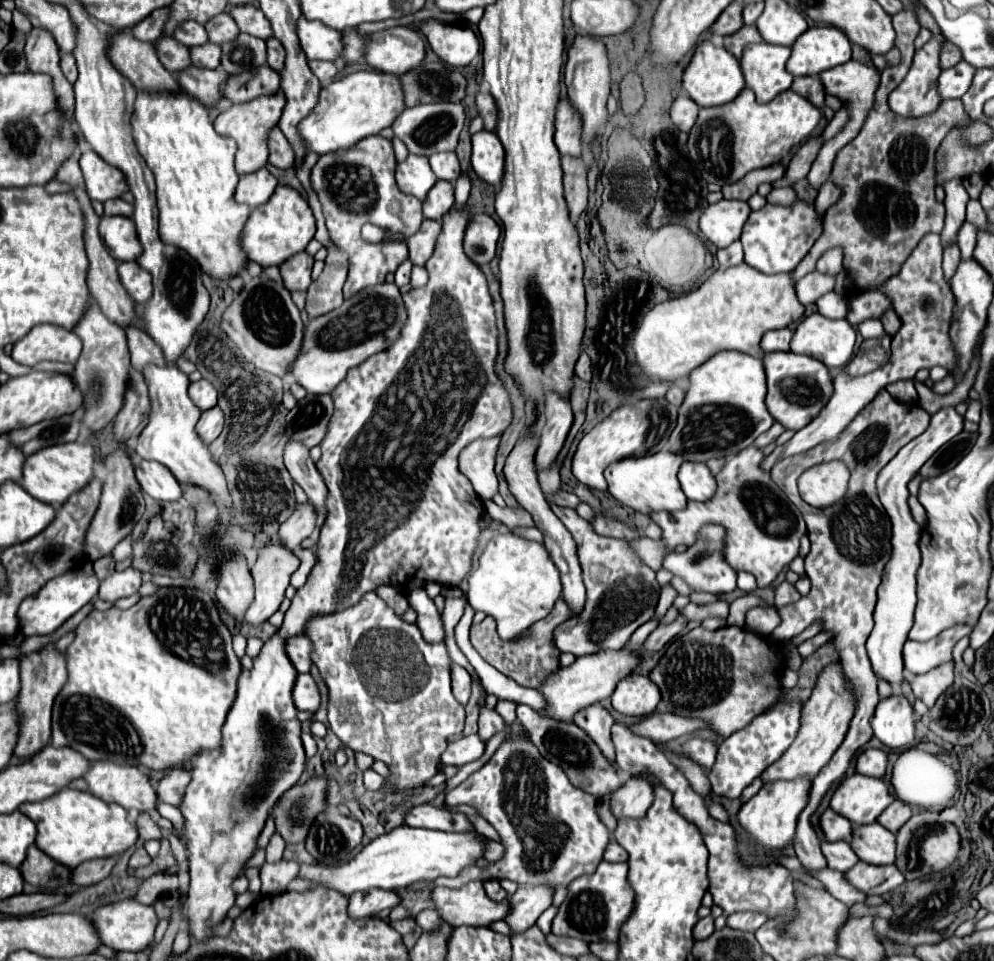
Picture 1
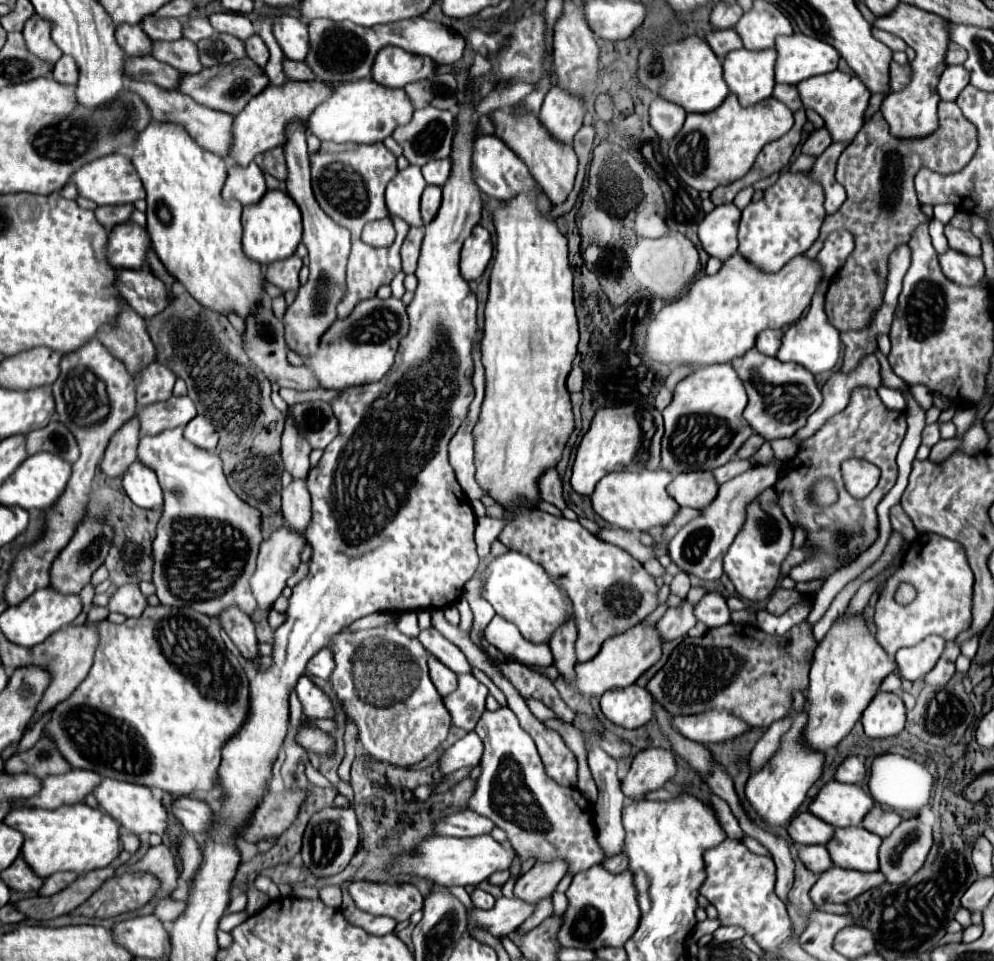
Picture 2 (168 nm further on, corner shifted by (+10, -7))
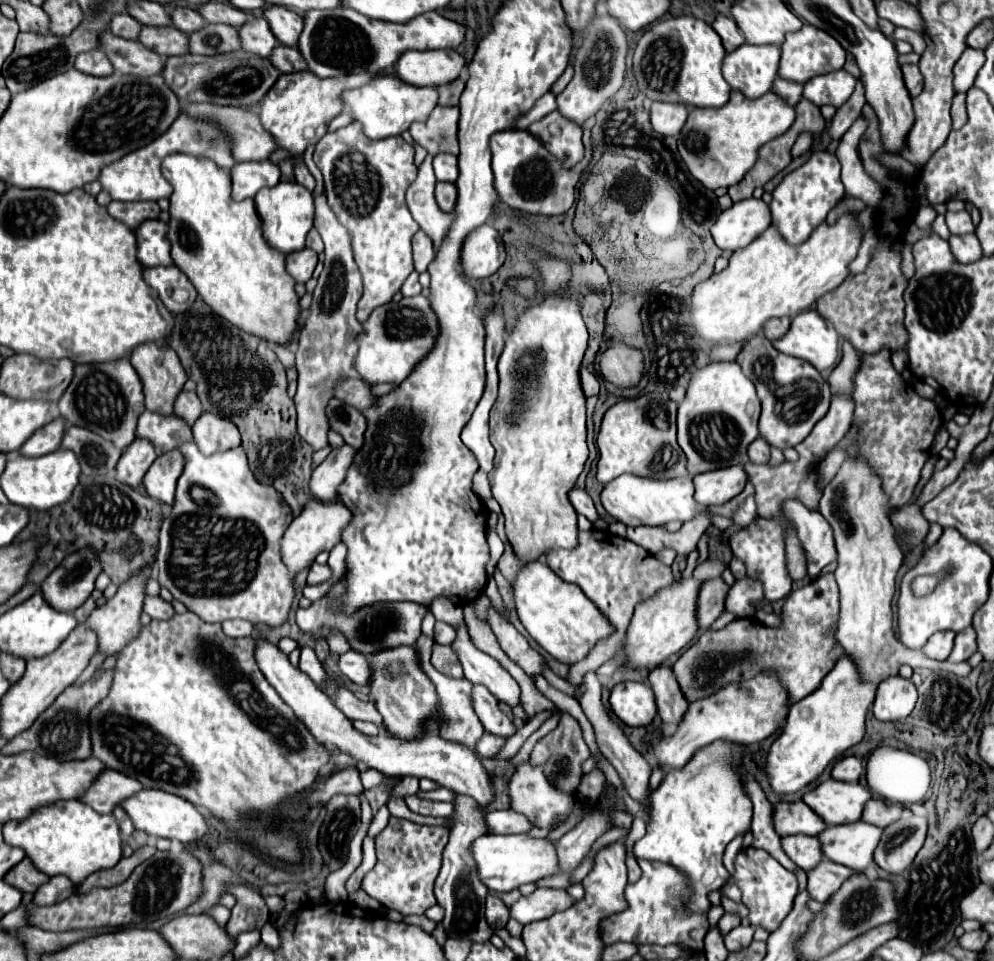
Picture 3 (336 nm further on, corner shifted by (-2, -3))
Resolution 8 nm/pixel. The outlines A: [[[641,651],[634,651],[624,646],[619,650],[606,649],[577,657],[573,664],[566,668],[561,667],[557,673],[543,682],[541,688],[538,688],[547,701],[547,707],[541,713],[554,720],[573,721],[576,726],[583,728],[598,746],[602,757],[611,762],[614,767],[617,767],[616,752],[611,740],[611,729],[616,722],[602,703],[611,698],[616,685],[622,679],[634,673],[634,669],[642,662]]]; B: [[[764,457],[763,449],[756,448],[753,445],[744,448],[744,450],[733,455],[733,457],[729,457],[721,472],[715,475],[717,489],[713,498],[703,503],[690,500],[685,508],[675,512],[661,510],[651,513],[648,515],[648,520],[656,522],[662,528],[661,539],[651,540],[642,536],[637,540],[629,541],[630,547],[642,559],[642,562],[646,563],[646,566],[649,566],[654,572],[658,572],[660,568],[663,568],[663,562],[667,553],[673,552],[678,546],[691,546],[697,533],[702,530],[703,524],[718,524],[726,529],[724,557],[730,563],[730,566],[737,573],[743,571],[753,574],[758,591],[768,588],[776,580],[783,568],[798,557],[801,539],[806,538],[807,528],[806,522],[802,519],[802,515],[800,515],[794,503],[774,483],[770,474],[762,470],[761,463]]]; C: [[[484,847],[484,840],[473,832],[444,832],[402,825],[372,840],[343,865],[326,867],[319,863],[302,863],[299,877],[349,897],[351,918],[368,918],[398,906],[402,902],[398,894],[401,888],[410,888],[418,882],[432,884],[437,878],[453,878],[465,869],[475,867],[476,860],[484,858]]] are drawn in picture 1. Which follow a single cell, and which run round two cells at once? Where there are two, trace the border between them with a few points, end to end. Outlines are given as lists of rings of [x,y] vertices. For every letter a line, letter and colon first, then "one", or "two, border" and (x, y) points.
A: two, border (601, 703), (594, 702), (581, 707), (573, 715), (573, 720)
B: one
C: two, border (397, 892), (391, 889), (386, 890), (373, 887), (366, 891), (354, 891), (349, 897)

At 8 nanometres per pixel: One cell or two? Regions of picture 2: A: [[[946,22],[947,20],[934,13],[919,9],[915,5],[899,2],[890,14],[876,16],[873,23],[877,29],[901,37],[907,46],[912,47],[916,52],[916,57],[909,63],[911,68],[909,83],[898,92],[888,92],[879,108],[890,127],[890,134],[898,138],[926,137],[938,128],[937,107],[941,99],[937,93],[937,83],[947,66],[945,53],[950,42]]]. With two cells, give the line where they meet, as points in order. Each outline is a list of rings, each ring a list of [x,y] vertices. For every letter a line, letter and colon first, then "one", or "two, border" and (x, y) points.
A: one

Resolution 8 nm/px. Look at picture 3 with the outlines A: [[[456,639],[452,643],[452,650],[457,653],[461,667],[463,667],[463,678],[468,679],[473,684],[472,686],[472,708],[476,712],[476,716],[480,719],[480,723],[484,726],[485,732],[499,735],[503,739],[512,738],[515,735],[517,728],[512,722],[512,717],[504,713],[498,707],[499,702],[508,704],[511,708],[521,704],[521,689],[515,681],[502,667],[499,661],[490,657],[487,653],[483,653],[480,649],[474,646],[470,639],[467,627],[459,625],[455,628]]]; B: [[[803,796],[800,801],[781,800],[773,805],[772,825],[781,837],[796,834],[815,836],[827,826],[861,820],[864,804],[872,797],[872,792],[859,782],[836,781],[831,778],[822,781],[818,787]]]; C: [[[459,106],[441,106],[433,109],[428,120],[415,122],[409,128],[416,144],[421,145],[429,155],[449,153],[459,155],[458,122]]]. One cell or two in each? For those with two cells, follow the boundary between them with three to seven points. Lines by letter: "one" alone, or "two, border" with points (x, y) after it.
A: two, border (473, 684), (483, 685), (498, 702)
B: two, border (800, 800), (814, 812), (827, 825)
C: one

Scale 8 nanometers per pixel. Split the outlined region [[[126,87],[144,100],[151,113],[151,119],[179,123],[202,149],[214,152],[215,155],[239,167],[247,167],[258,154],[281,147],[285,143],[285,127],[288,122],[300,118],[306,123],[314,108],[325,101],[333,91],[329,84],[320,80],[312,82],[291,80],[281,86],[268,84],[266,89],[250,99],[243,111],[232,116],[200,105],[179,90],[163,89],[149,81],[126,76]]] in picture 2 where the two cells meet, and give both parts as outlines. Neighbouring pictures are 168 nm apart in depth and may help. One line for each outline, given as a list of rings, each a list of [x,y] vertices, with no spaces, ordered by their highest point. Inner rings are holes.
[[[126,76],[126,87],[140,99],[151,113],[151,119],[165,123],[179,123],[184,126],[190,136],[206,151],[214,152],[222,158],[228,160],[228,152],[231,147],[233,116],[215,109],[210,109],[205,105],[200,105],[192,100],[192,97],[179,90],[163,89],[162,87],[149,81],[140,81],[138,79]]]
[[[320,80],[312,82],[288,81],[281,86],[268,84],[255,98],[250,99],[247,107],[233,116],[231,147],[228,161],[239,167],[247,167],[258,154],[263,154],[285,143],[285,127],[294,118],[303,119],[306,123],[314,108],[325,101],[333,88]]]

